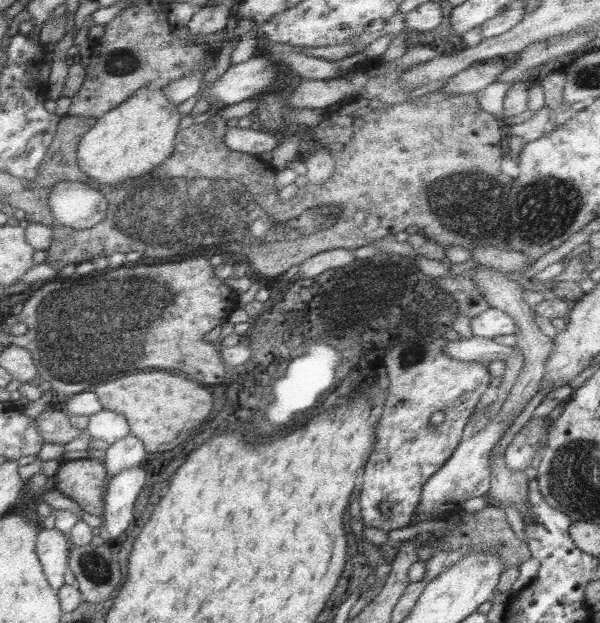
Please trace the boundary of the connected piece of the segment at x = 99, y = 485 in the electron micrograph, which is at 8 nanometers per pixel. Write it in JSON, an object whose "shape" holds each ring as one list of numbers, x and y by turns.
{"shape":[[99,455,62,461,53,476,53,489,77,502,80,509,101,517,107,485,105,471]]}

